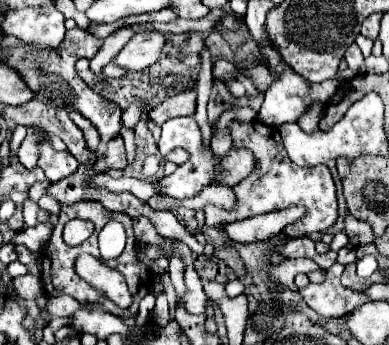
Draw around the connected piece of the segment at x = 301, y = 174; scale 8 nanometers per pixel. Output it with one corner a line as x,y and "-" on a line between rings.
252,120
248,124
230,124
230,132
234,138
234,146
242,146
242,148
250,148
256,156
256,170
252,172
252,176
248,176
246,180
242,180
236,188
236,206
231,211
226,211
220,207
208,205
204,208
205,224
208,226
222,226
228,222
236,222
242,218
250,218
264,212
272,212
272,210
284,210
290,206
306,206
308,208
308,216
304,216
304,220
298,220
296,224
292,224
292,228
286,228
284,234
290,238
304,238
308,234
314,232
326,232
338,218
338,200
336,200
336,186
332,180
332,174
328,170
326,164
318,164
312,168
300,168
296,164
290,162
278,128
268,128
264,124
260,124
260,120

